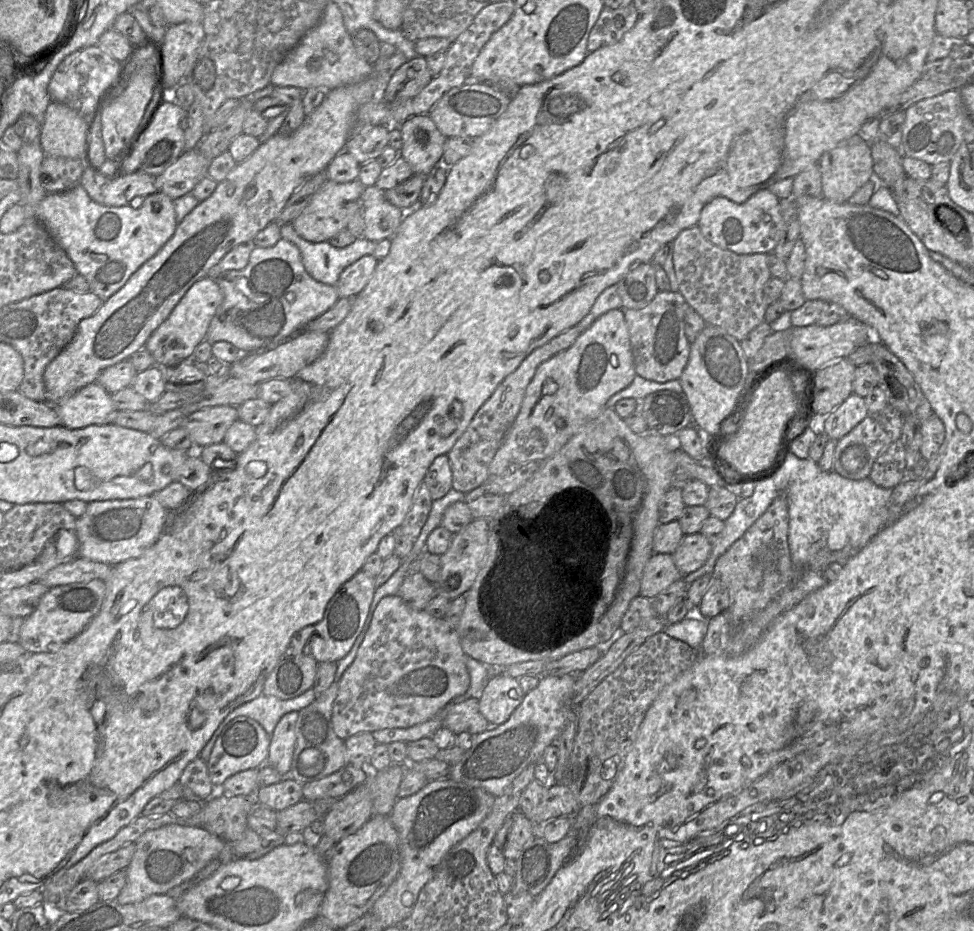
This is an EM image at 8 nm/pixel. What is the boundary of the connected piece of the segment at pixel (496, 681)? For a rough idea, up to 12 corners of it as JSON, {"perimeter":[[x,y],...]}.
{"perimeter":[[493,674],[479,697],[492,726],[525,697],[518,680]]}

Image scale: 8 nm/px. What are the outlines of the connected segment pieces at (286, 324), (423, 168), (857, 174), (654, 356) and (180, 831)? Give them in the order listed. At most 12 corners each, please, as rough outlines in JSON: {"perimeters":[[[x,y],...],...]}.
{"perimeters":[[[283,238],[215,281],[206,340],[277,347],[339,299]],[[429,114],[399,128],[414,175],[442,163],[447,138]],[[857,134],[822,155],[823,198],[848,202],[874,173]],[[658,291],[623,310],[637,375],[679,380],[688,303]],[[202,828],[146,831],[125,869],[122,905],[164,895],[219,857]]]}

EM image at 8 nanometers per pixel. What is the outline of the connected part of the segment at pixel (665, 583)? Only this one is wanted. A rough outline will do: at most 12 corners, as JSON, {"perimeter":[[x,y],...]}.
{"perimeter":[[653,554],[639,595],[652,599],[682,578],[671,554]]}

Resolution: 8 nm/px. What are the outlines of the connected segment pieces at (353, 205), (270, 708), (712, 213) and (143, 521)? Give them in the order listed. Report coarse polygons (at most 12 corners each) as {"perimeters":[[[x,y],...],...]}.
{"perimeters":[[[358,179],[328,180],[290,224],[312,243],[347,228],[362,208]],[[313,688],[289,700],[261,694],[222,722],[245,716],[271,737],[285,714],[315,699]],[[716,197],[697,226],[739,255],[771,254],[784,230],[780,199]],[[154,496],[89,502],[78,557],[112,566],[159,539]]]}

